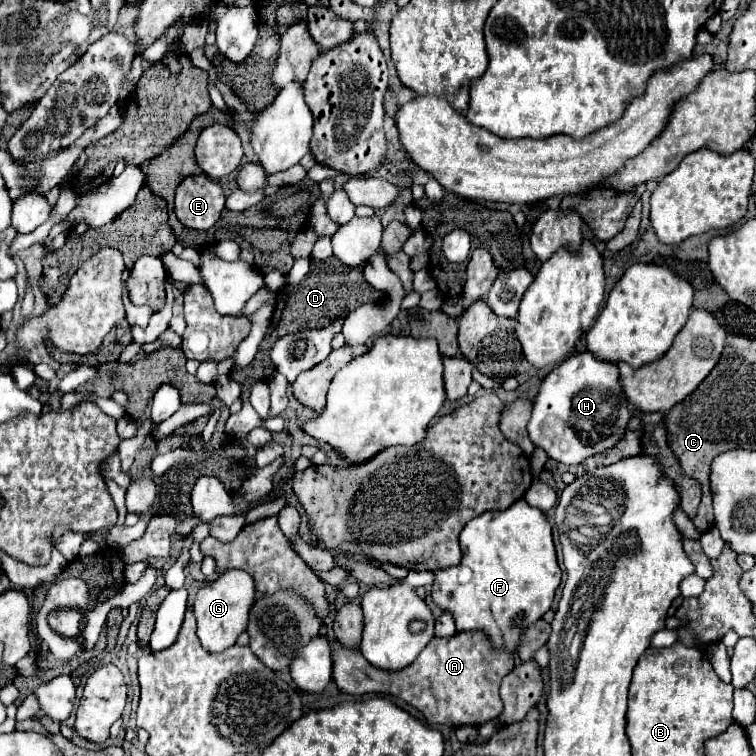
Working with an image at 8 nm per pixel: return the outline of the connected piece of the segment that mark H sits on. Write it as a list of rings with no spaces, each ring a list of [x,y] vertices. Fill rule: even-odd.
[[[583,351],[563,359],[563,363],[543,379],[527,429],[533,445],[541,447],[547,457],[573,465],[613,447],[623,437],[631,411],[633,407],[625,401],[619,385],[617,365],[597,359],[591,351]],[[611,397],[615,397],[617,403],[611,405]]]

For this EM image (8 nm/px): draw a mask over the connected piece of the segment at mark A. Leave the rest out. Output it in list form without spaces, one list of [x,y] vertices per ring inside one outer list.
[[[457,633],[447,639],[433,637],[423,649],[423,655],[407,667],[407,671],[379,671],[371,667],[357,649],[343,647],[337,639],[329,641],[333,655],[333,681],[337,687],[351,695],[365,693],[387,693],[403,699],[405,703],[419,709],[429,725],[481,725],[489,719],[497,719],[503,711],[499,697],[499,685],[511,671],[511,655],[495,655],[491,643],[483,635]]]

